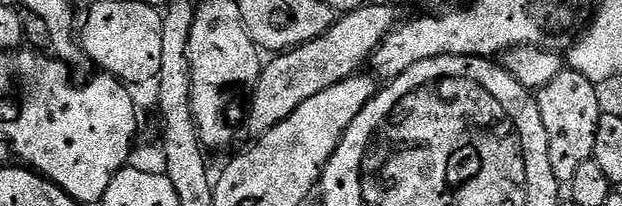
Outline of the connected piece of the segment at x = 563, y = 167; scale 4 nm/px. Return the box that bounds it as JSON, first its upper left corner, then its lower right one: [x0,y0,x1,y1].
[538,68,601,184]

